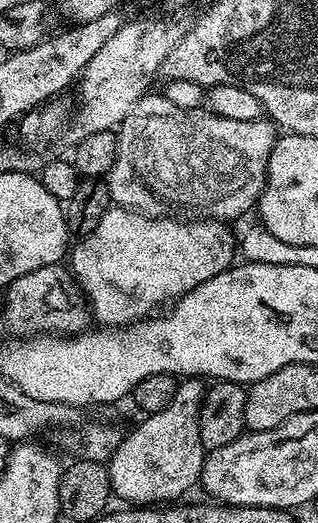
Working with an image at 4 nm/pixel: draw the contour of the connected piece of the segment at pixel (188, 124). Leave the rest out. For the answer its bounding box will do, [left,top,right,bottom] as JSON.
[106,94,278,222]

